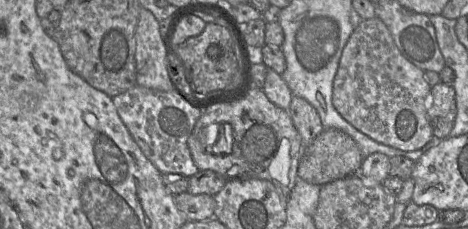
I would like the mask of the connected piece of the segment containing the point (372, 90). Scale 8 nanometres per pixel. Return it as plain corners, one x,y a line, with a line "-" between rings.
381,19
361,20
342,51
333,80
333,106
348,123
372,140
403,151
419,150
435,138
427,117
432,87
426,81
424,72
400,53

